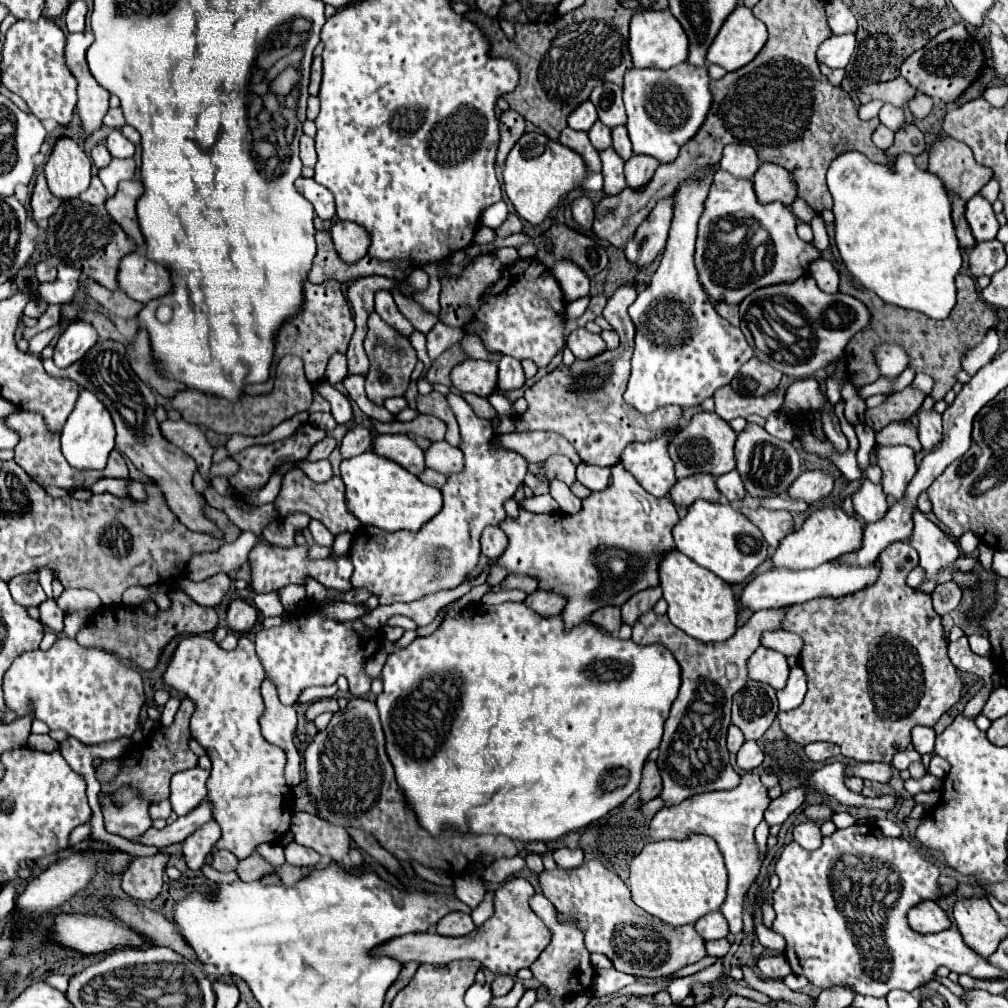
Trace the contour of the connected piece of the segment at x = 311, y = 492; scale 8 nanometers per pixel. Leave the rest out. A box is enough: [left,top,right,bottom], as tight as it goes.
[275,469,359,535]

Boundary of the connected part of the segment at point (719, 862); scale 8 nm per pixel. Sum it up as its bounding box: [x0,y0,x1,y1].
[629,835,727,927]

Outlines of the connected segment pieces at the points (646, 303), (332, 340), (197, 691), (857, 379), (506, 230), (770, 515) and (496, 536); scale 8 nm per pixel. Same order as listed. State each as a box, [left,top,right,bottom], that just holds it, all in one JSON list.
[[625,167,753,413],[275,281,355,383],[165,635,295,859],[839,273,999,401],[495,215,523,237],[743,509,793,549],[481,527,507,559]]

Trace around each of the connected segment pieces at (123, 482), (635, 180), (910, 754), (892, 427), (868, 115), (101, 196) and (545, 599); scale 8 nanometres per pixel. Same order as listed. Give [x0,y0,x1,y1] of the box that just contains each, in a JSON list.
[[91,477,131,497],[625,155,659,189],[891,749,921,771],[877,423,921,453],[859,101,883,121],[79,175,107,205],[525,591,565,615]]

